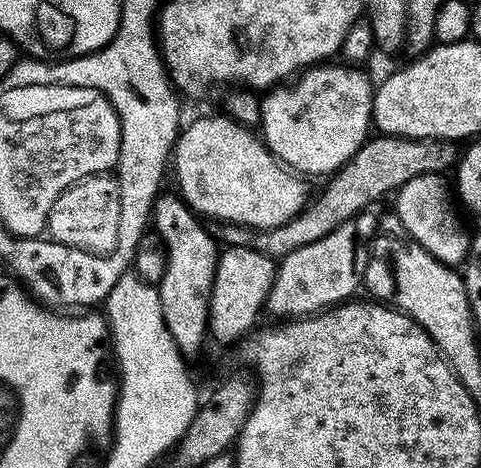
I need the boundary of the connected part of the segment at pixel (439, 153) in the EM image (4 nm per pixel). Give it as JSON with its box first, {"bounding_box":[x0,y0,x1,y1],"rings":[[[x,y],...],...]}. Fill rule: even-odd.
{"bounding_box":[211,133,459,260],"rings":[[[378,133],[361,145],[353,159],[326,181],[329,183],[318,192],[317,199],[314,202],[312,199],[291,221],[275,228],[256,230],[254,226],[240,226],[234,222],[217,220],[212,223],[211,233],[225,246],[255,248],[255,252],[263,252],[263,256],[274,260],[286,258],[306,244],[323,240],[327,232],[335,232],[339,224],[351,220],[351,216],[355,216],[360,210],[380,203],[384,194],[392,195],[403,184],[407,184],[407,180],[415,180],[415,176],[424,174],[444,175],[445,170],[452,171],[459,161],[457,146],[456,141],[444,138],[400,138],[397,134]]]}

